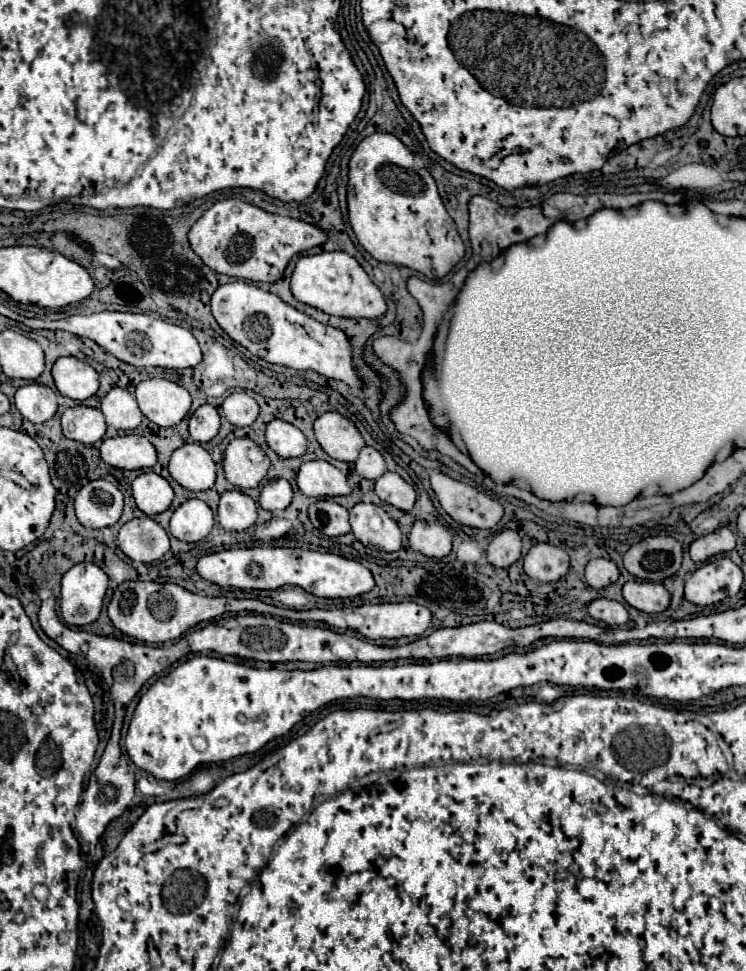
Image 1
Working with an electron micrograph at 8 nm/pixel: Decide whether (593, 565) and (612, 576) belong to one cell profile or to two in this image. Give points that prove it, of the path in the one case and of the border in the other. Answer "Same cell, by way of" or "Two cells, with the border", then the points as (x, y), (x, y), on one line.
Same cell, by way of (613, 575)

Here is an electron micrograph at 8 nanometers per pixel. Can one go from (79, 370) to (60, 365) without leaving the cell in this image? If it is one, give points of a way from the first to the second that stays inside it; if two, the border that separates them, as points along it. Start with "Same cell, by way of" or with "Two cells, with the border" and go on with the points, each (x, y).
Same cell, by way of (70, 367)

